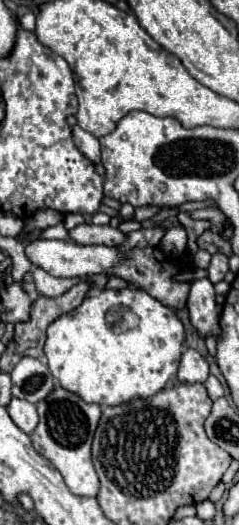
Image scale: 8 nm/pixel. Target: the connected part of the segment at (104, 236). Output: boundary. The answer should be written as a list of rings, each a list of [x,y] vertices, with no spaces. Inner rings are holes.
[[[79,225],[69,231],[71,239],[79,245],[109,245],[117,247],[127,241],[127,235],[121,229],[115,229],[111,225]]]

